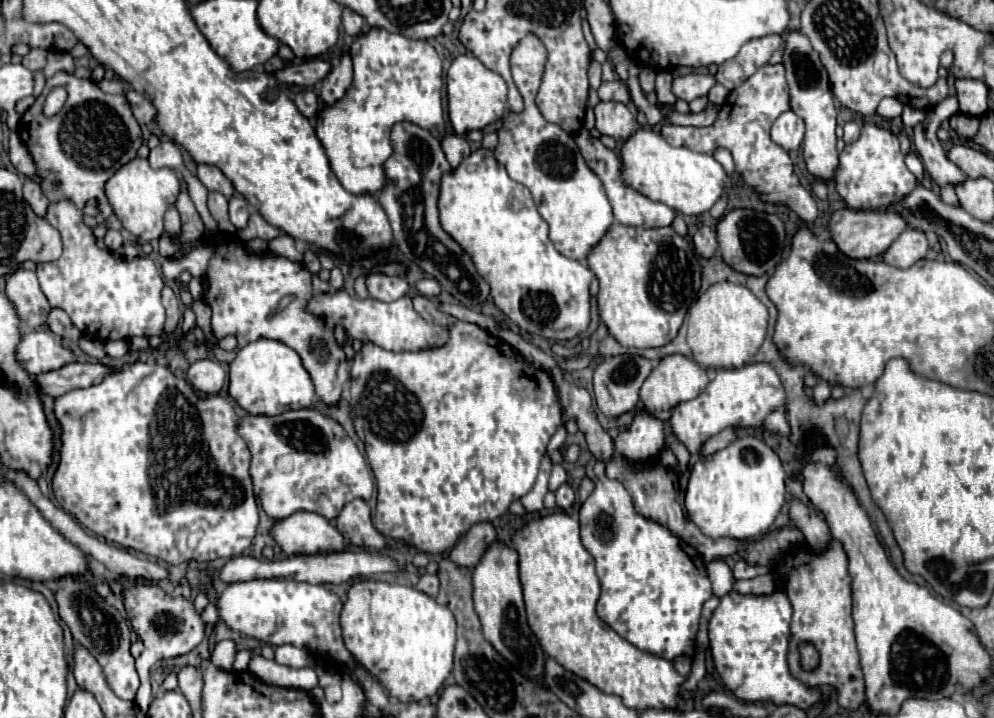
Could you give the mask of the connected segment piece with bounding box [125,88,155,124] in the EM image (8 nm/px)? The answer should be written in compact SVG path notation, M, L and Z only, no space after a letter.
M129 88L125 92L125 98L129 100L129 106L133 108L133 116L137 118L139 124L149 124L149 122L155 120L155 108L153 108L153 104L145 96L141 96L139 92Z

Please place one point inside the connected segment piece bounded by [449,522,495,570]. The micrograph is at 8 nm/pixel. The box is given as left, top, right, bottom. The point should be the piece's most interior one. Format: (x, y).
(467, 551)

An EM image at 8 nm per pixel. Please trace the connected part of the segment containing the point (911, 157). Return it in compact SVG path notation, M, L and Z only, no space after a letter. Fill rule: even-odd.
M909 152L907 156L905 156L905 164L907 164L907 168L921 180L923 178L923 164L921 164L921 160L919 160L919 156L915 154L915 152Z

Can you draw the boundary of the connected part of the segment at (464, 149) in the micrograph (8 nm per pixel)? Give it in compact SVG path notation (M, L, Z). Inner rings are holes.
M447 134L441 140L441 146L443 146L443 152L445 152L445 156L453 168L457 168L461 164L461 160L471 154L467 138L459 136L459 134Z

